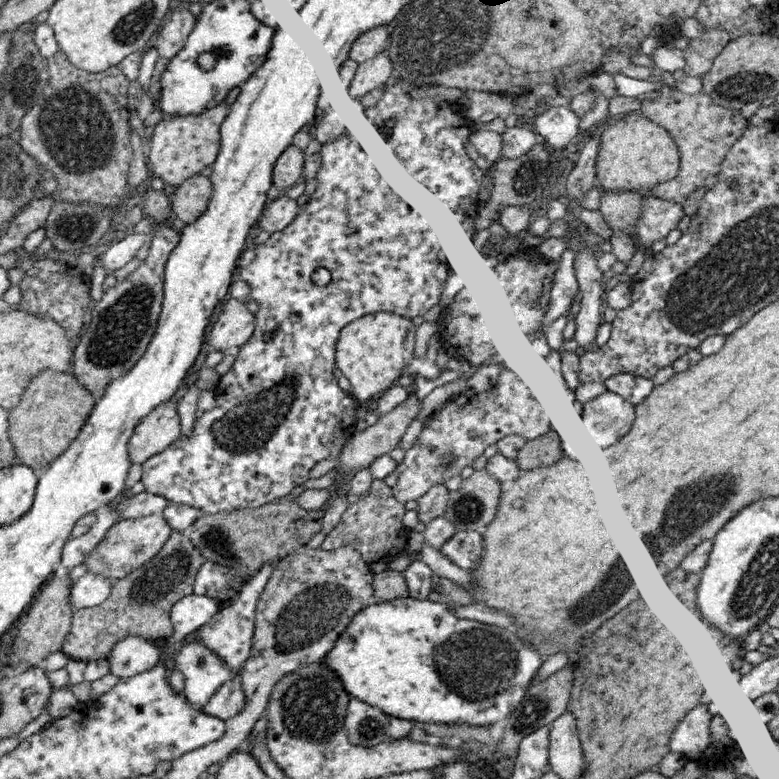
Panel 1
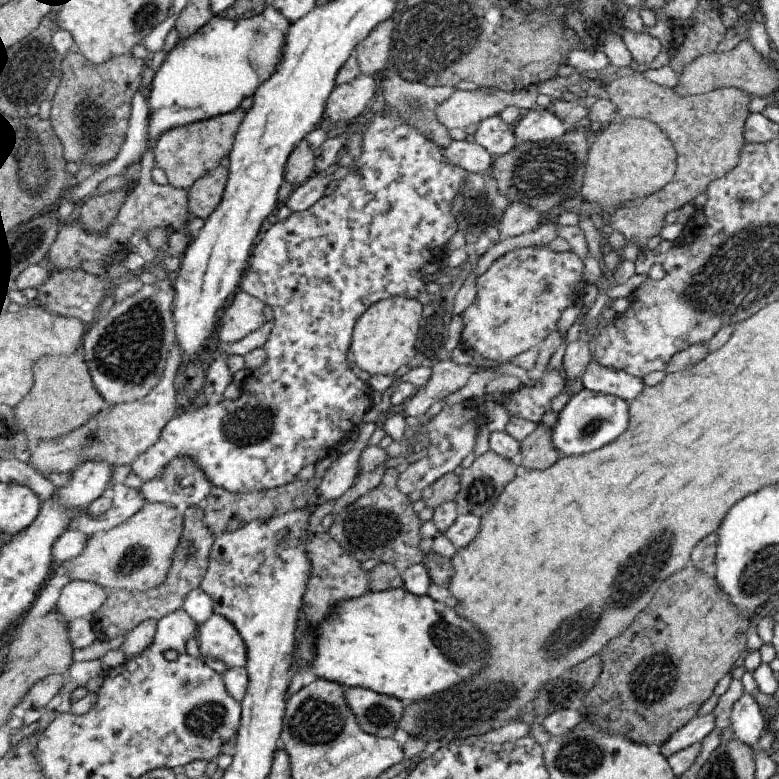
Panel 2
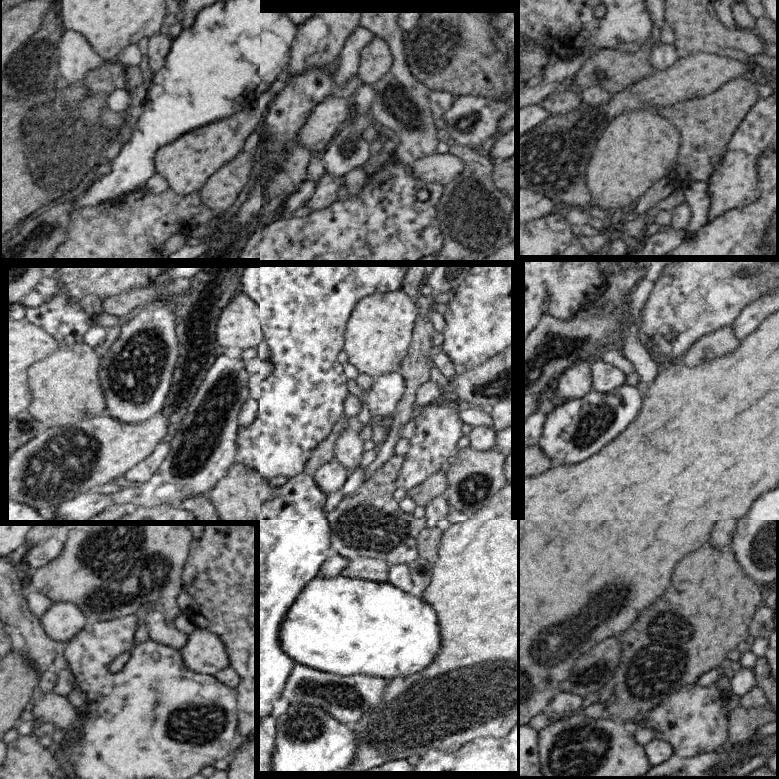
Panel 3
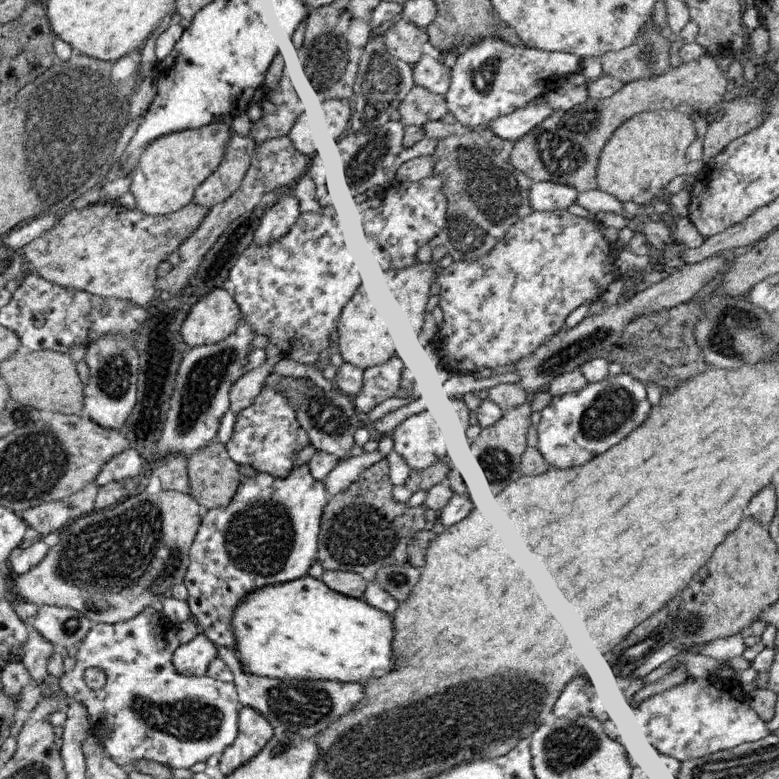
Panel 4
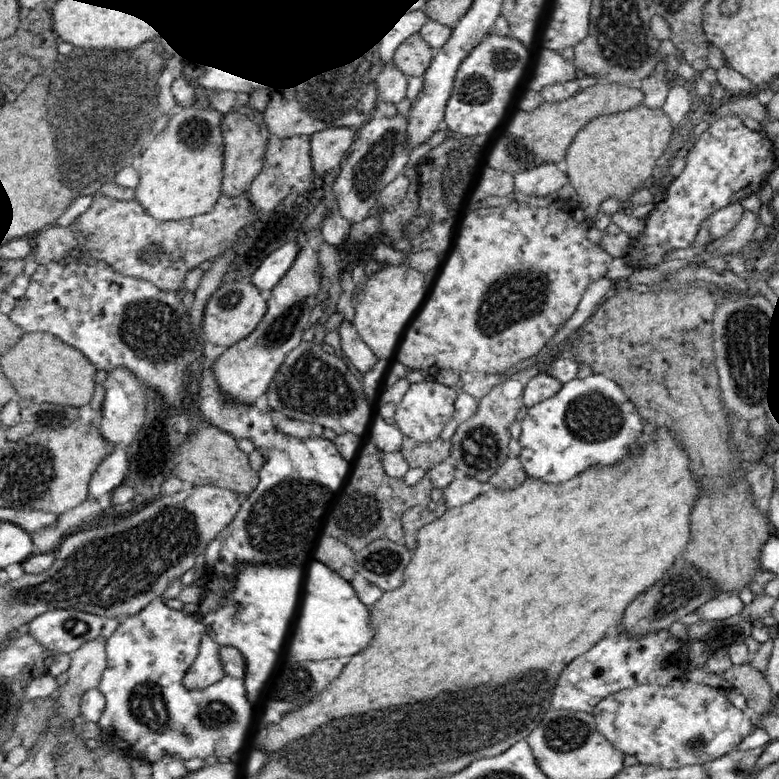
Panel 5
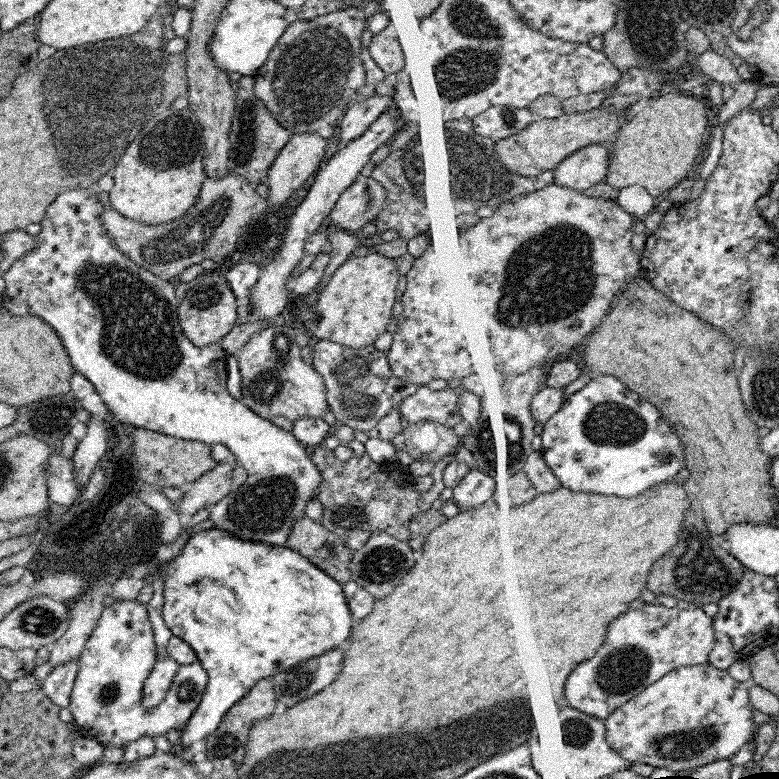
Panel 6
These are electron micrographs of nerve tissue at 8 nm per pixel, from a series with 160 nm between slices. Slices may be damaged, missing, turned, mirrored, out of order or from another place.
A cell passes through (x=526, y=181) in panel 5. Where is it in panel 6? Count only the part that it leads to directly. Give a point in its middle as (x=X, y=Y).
(x=584, y=169)

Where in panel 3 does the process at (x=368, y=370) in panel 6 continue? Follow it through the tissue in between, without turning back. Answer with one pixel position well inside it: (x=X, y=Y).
(x=386, y=396)

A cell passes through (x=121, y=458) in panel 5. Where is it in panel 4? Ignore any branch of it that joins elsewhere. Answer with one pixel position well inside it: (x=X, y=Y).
(x=130, y=463)

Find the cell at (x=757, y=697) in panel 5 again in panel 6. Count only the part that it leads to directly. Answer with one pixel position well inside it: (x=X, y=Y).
(x=766, y=672)

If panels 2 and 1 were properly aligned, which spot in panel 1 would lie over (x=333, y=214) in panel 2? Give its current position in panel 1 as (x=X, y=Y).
(x=324, y=220)

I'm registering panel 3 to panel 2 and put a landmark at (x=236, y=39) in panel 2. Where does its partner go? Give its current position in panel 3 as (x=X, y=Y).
(x=238, y=37)

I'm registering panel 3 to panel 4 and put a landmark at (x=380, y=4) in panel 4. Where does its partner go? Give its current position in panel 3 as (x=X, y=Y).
(x=366, y=20)

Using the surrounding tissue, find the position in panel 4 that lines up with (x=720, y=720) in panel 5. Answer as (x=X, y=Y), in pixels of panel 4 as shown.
(x=732, y=718)

